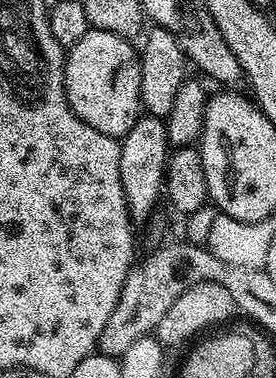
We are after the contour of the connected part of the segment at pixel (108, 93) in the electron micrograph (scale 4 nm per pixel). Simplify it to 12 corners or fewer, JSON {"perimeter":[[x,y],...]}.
{"perimeter":[[92,28],[64,57],[86,126],[123,138],[142,115],[131,39]]}

